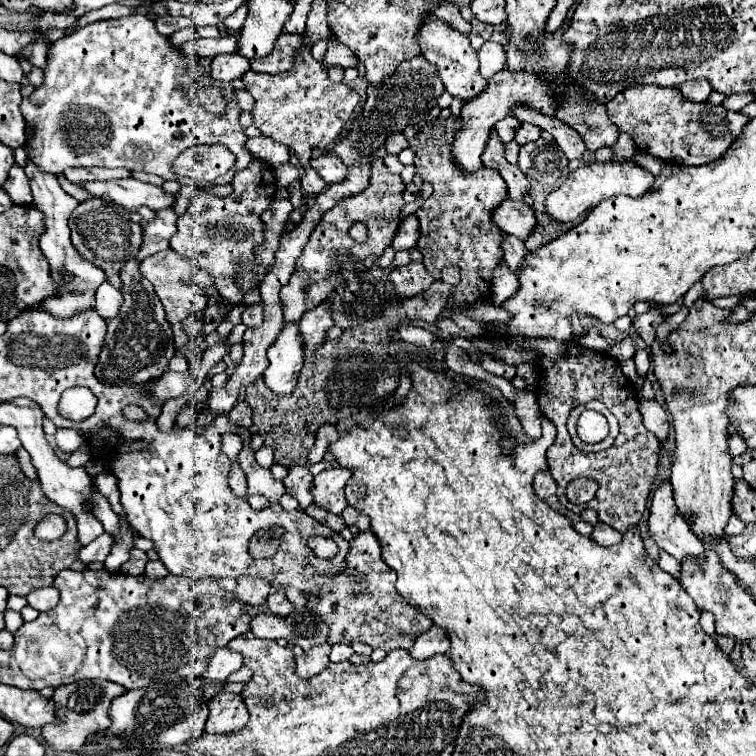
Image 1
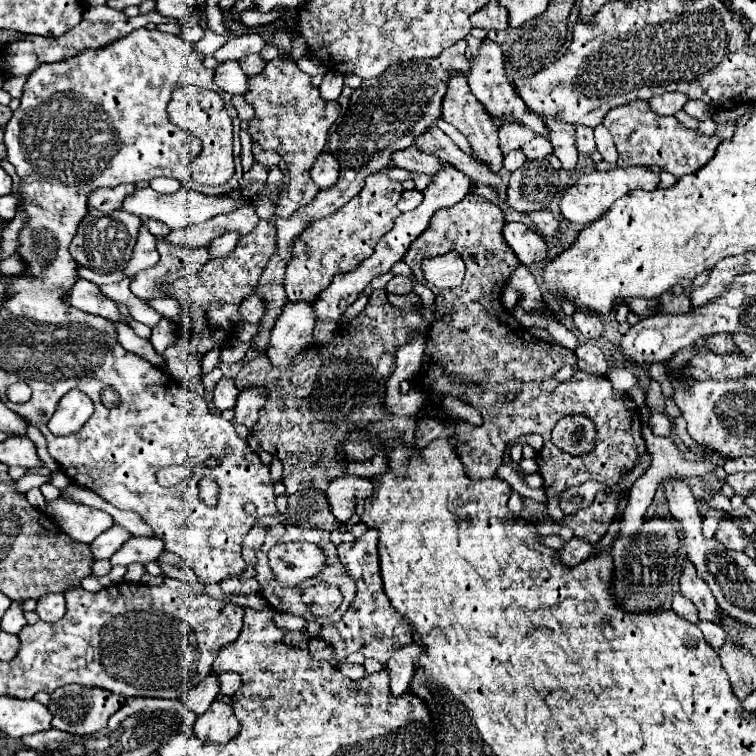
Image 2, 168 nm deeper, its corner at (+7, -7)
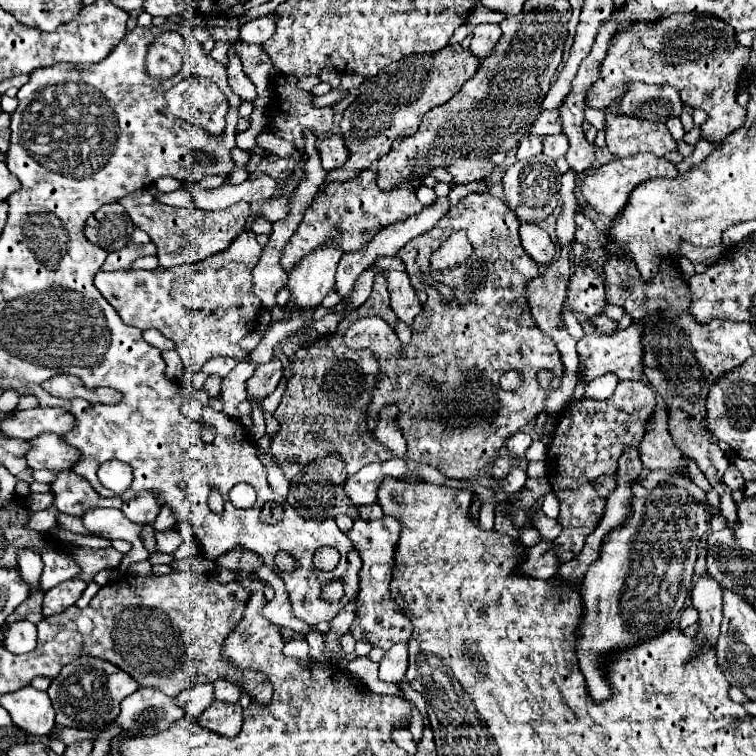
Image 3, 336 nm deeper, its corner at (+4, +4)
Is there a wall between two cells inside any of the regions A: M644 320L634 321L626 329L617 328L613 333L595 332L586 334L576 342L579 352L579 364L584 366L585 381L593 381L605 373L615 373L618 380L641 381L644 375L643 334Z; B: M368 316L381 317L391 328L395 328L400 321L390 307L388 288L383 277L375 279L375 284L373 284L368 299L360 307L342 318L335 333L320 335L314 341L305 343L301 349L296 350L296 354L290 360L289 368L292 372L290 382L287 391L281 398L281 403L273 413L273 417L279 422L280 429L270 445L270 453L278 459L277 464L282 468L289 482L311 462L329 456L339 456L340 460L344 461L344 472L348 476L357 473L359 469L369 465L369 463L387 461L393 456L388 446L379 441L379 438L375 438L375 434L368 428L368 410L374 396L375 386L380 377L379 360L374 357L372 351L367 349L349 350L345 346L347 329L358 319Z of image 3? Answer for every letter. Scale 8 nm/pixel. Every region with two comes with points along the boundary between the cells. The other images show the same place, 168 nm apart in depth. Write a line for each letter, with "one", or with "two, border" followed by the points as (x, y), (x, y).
A: one
B: one

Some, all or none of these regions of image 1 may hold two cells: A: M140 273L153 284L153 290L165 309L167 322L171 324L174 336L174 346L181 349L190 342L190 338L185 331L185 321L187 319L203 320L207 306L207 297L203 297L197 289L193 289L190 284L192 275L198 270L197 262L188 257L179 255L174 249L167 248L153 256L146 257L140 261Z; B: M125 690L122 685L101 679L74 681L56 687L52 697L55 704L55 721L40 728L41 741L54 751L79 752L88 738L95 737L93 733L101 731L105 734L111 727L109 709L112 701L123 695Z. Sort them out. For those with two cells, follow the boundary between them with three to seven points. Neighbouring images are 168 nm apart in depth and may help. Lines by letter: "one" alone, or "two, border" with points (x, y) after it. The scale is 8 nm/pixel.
A: one
B: one

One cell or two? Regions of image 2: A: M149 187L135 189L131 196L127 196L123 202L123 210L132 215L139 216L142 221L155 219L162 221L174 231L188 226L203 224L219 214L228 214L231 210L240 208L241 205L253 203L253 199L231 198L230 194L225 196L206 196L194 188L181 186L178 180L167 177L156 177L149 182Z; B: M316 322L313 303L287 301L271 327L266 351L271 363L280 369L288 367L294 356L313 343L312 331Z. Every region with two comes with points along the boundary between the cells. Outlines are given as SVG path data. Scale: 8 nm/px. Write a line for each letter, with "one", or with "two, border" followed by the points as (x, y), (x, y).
A: two, border (180, 185), (176, 191), (168, 194), (149, 187)
B: one

